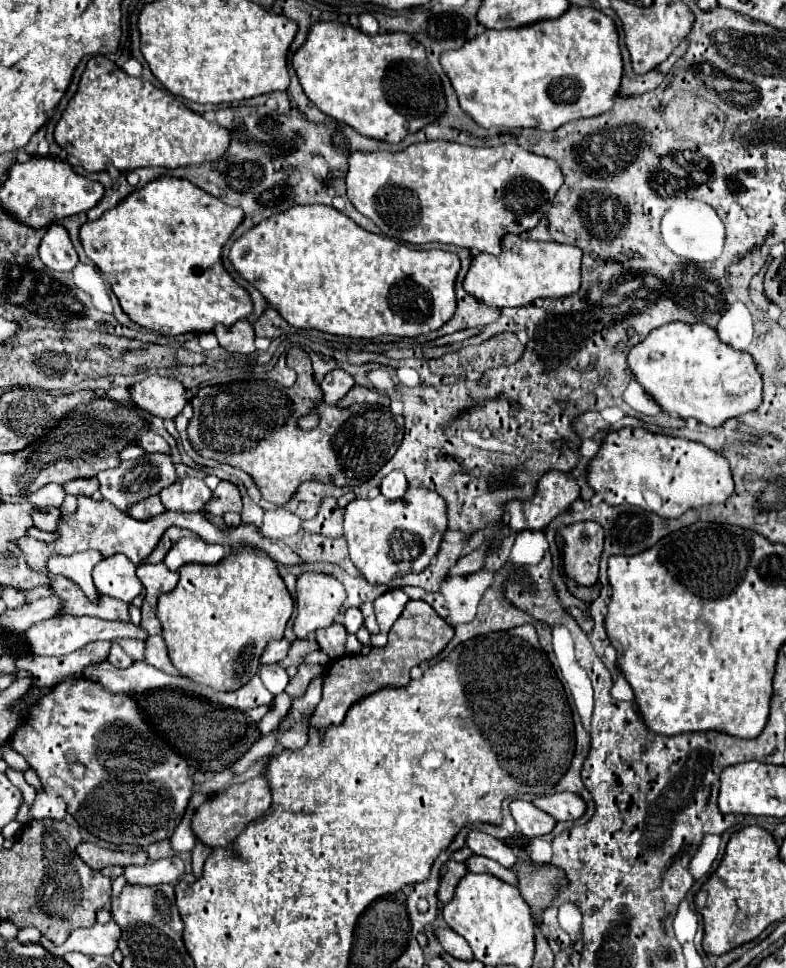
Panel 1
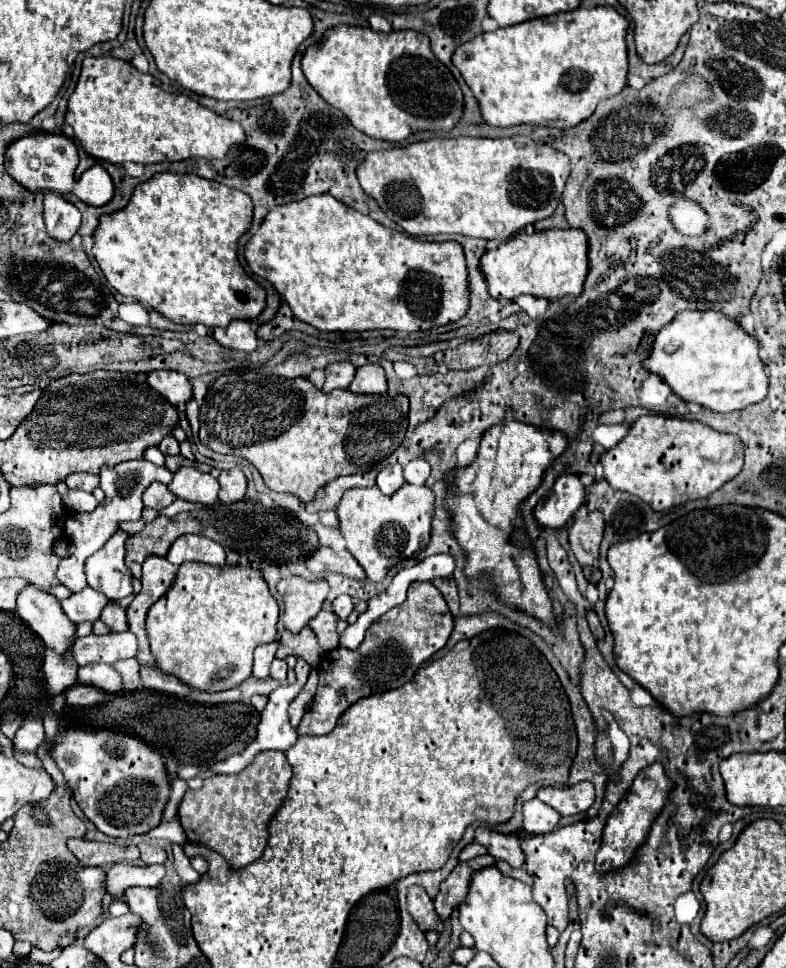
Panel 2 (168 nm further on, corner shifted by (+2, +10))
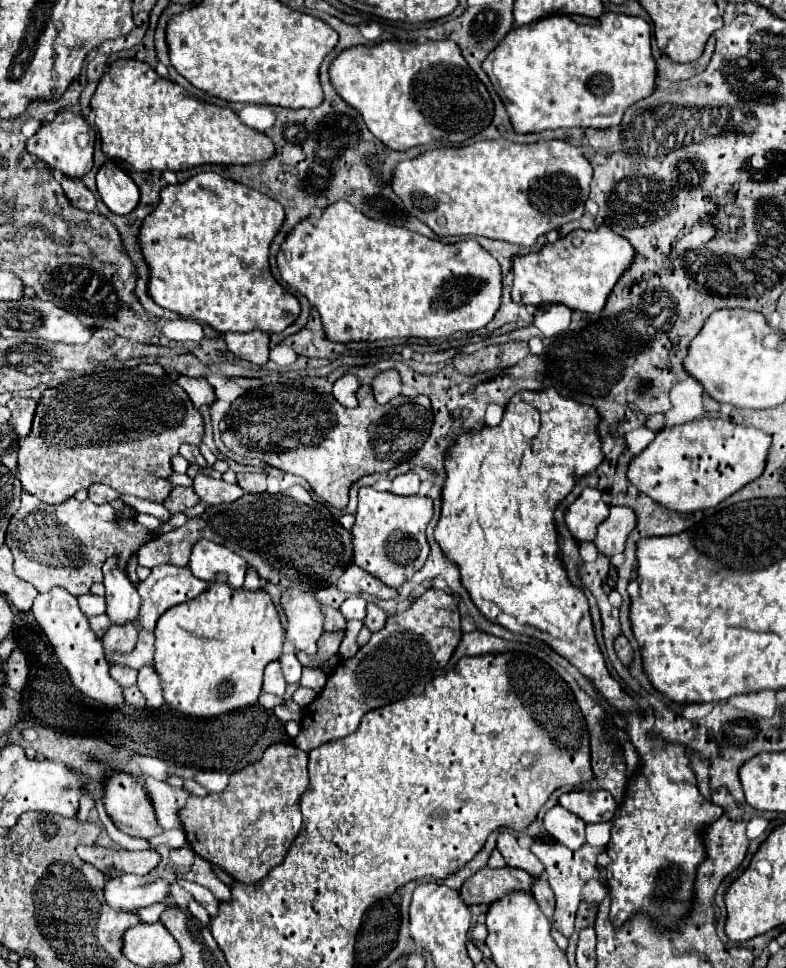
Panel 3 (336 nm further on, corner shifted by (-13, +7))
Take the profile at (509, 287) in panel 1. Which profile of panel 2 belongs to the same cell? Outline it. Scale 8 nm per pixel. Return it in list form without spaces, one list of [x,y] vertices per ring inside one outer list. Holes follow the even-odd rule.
[[[550,228],[534,234],[518,232],[484,254],[484,260],[480,260],[480,272],[484,272],[484,278],[488,280],[488,292],[492,298],[512,300],[520,294],[532,294],[556,300],[564,294],[578,296],[588,274],[588,242],[582,230],[572,228]]]

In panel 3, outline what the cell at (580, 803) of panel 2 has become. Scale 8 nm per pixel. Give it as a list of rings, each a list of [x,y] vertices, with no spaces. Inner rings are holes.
[[[571,791],[559,797],[559,805],[581,817],[585,823],[611,821],[617,801],[607,791]]]

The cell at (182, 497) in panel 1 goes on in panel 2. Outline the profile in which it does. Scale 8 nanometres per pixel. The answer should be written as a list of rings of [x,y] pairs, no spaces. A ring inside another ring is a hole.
[[[180,468],[174,474],[174,480],[168,484],[168,490],[172,490],[176,498],[182,498],[186,502],[200,502],[210,506],[218,500],[220,484],[216,478],[196,468]]]

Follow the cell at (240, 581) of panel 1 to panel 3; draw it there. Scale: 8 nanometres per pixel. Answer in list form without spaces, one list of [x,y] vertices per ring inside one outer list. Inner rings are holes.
[[[223,581],[211,583],[199,599],[171,607],[155,627],[155,655],[153,667],[161,679],[165,703],[191,717],[217,717],[241,707],[251,707],[261,695],[263,669],[267,663],[281,657],[285,629],[281,627],[279,613],[265,591],[231,589]]]

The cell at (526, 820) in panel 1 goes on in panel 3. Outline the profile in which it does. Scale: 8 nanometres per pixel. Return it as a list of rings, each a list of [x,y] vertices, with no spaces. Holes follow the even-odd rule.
[[[555,805],[545,813],[545,829],[565,847],[579,849],[585,843],[585,823],[565,807]]]

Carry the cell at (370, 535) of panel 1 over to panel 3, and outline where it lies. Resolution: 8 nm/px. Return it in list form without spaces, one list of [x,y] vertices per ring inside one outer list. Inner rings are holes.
[[[373,487],[359,489],[359,509],[353,525],[355,565],[369,575],[383,581],[387,587],[399,589],[419,571],[429,555],[429,543],[425,539],[425,527],[433,517],[433,501],[429,497],[413,495],[401,497]]]

